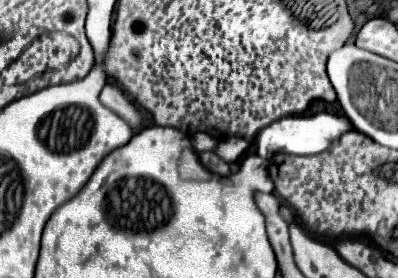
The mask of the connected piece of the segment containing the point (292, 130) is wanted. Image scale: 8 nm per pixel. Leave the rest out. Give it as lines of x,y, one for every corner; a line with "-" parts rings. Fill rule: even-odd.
318,113
310,117
282,117
268,127
264,127
258,135
252,147
256,145
256,151
260,157
272,157
274,153
290,153
290,155
318,155
322,151
328,151
340,135
352,131
352,123
346,117
334,115
334,113

